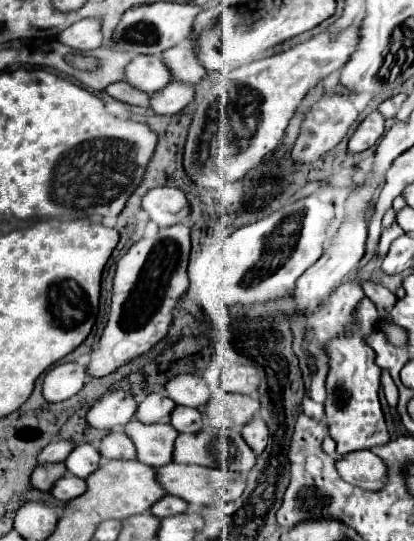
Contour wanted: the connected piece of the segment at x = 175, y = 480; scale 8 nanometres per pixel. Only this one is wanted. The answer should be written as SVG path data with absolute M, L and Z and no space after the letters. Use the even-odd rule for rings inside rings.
M171 461L163 467L157 467L155 471L157 471L157 481L161 483L161 487L167 493L185 499L187 503L211 505L217 499L235 501L245 489L245 475L235 473L235 471L227 471L227 469L213 469L213 467L201 467L201 465L181 465L181 463Z

